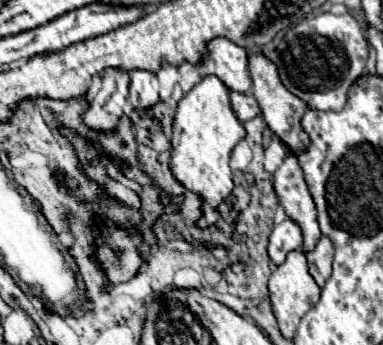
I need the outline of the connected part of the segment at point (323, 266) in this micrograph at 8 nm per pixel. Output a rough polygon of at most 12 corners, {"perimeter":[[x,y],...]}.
{"perimeter":[[321,235],[307,253],[309,271],[319,287],[331,275],[333,243]]}

